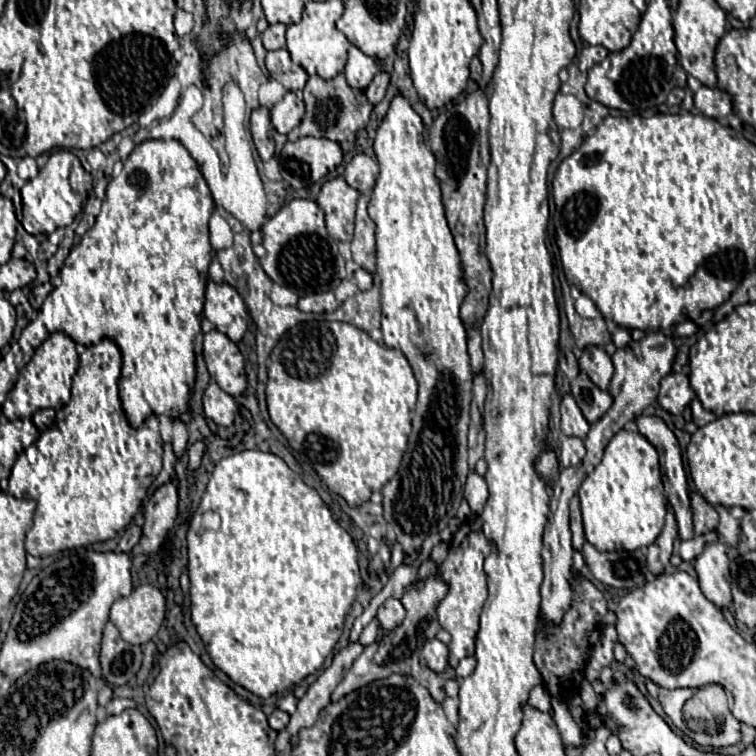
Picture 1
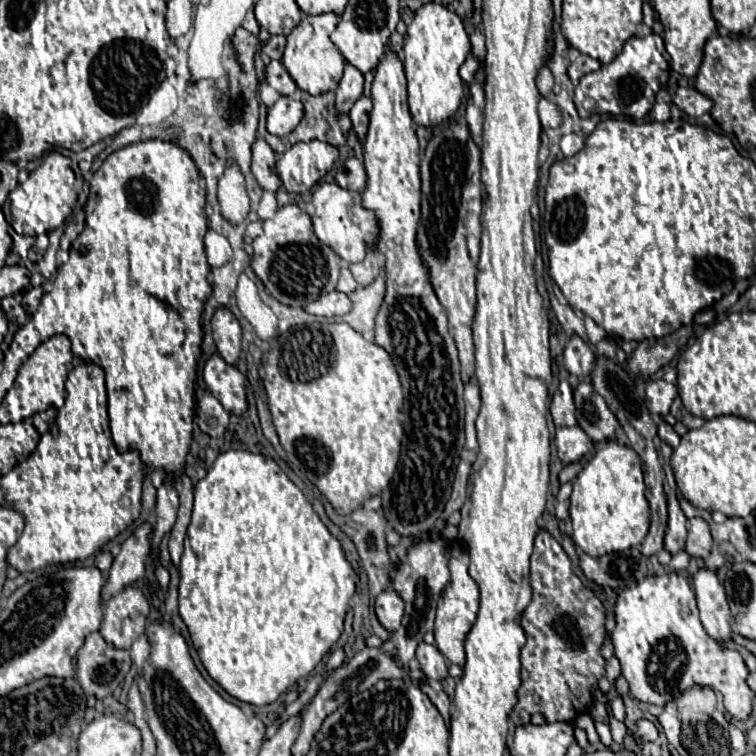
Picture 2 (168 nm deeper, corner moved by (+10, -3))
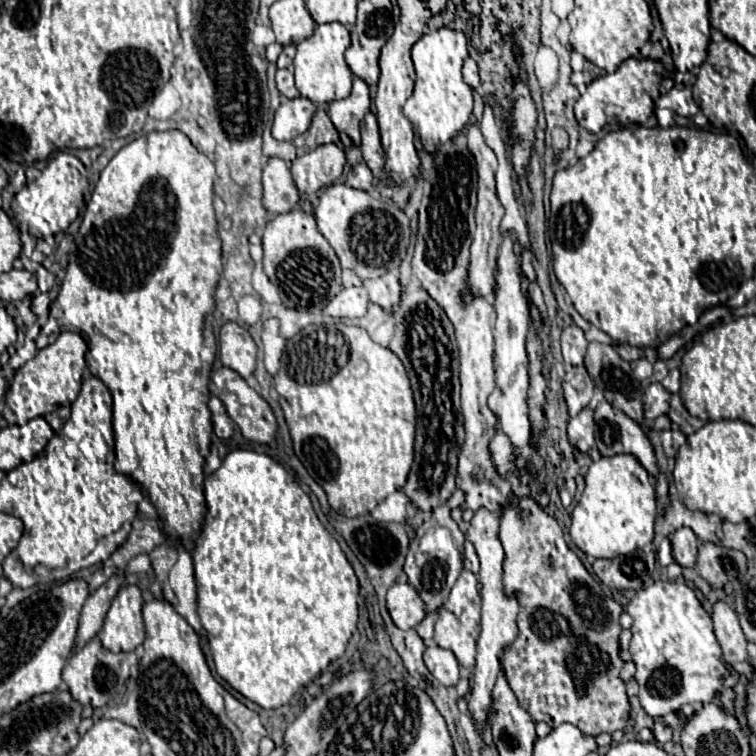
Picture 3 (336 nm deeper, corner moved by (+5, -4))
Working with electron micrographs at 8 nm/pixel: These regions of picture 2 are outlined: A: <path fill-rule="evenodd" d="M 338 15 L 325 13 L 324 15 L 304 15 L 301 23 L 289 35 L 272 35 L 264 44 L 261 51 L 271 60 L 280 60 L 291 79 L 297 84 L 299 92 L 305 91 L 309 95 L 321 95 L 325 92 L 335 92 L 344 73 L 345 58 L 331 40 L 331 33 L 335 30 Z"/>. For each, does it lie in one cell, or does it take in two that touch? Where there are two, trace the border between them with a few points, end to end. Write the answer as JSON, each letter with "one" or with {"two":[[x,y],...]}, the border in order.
{"A":{"two":[[286,35],[286,43],[280,59]]}}

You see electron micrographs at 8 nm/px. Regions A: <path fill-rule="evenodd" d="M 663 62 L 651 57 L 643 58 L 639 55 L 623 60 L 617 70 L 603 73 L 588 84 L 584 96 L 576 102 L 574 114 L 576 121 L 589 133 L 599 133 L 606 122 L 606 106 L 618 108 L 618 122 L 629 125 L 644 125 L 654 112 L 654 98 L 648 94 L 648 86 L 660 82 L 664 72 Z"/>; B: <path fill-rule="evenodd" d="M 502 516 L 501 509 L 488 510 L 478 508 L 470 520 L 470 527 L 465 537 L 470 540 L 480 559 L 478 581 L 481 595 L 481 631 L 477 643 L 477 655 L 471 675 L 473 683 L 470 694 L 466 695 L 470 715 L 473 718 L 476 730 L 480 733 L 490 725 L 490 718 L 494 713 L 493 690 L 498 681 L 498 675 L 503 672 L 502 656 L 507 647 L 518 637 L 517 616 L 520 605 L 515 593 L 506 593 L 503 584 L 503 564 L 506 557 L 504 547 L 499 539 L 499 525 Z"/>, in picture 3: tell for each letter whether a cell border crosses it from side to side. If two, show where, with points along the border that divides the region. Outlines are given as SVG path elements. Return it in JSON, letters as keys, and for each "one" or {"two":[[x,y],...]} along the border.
{"A":"one","B":"one"}

